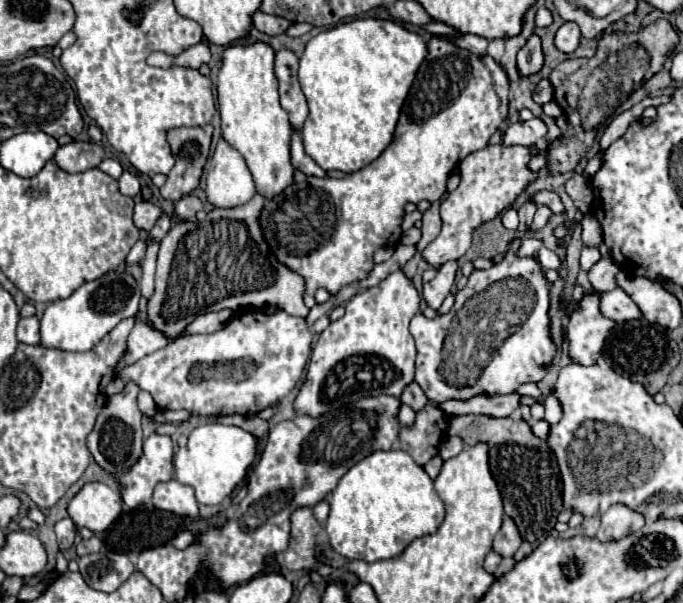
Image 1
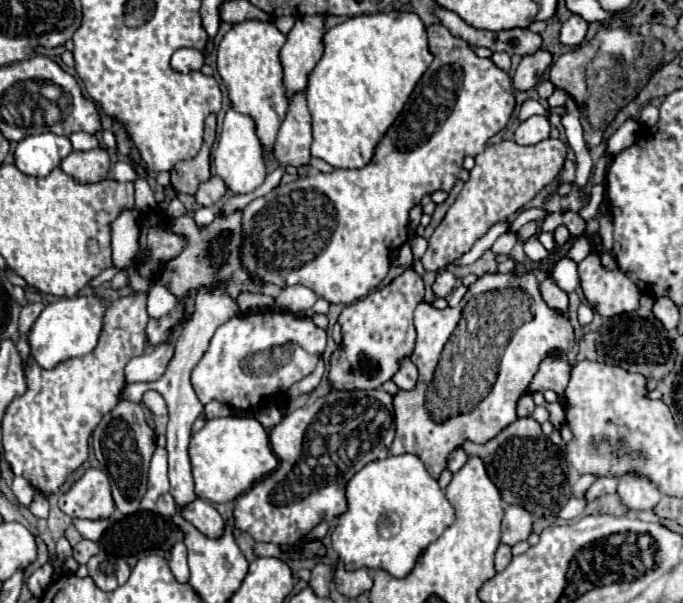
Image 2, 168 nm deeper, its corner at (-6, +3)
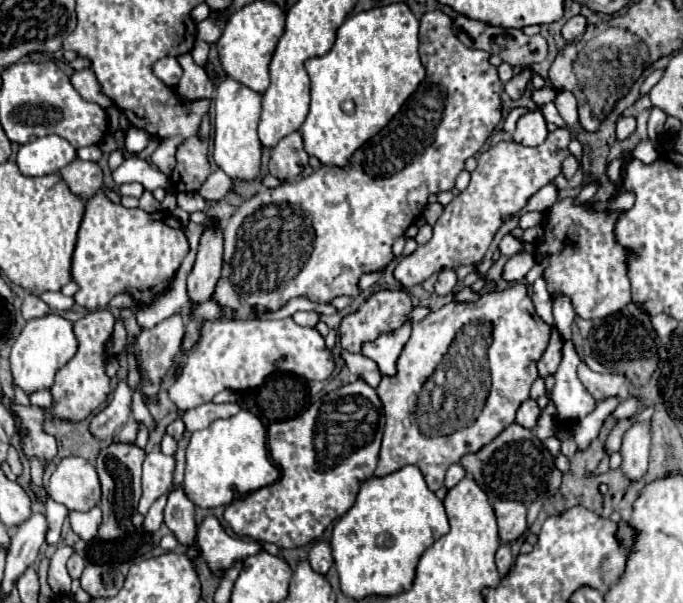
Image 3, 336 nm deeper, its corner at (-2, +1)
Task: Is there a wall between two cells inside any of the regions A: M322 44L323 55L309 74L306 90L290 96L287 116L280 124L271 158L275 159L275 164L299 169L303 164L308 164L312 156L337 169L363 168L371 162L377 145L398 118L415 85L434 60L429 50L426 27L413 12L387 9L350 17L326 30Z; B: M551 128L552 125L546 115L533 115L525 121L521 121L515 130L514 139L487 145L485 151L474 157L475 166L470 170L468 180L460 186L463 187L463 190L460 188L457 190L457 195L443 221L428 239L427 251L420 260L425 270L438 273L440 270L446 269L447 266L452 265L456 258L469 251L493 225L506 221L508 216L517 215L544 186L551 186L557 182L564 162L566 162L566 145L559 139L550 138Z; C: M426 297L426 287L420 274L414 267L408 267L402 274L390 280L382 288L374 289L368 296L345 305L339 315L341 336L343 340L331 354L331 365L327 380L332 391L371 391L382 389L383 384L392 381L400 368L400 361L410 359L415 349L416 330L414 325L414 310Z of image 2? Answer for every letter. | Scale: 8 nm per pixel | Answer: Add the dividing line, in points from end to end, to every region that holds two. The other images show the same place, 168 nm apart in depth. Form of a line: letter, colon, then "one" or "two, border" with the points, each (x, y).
A: two, border (305, 91), (306, 103), (311, 117), (312, 139), (309, 147), (309, 154), (311, 156)
B: two, border (549, 137), (529, 145), (513, 141)
C: one

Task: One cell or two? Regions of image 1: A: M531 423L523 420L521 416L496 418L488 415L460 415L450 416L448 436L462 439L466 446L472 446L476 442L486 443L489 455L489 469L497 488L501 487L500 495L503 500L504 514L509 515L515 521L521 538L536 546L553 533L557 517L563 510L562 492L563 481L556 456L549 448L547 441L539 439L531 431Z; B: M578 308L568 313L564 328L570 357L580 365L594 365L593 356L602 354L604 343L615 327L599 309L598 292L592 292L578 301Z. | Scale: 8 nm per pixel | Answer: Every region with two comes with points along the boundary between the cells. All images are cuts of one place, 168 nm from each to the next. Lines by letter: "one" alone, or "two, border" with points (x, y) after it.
A: one
B: one

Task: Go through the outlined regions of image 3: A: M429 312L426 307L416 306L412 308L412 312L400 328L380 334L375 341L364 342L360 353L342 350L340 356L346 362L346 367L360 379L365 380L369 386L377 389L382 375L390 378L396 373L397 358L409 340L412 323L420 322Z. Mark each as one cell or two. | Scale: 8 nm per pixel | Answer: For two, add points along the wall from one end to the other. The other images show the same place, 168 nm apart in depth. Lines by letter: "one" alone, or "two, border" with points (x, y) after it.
A: two, border (360, 353), (368, 357), (376, 365), (381, 375)

